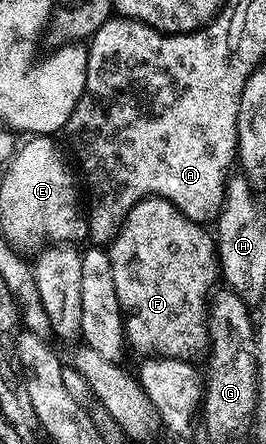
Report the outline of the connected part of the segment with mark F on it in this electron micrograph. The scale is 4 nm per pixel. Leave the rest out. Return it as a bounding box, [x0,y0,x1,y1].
[108,198,220,361]

